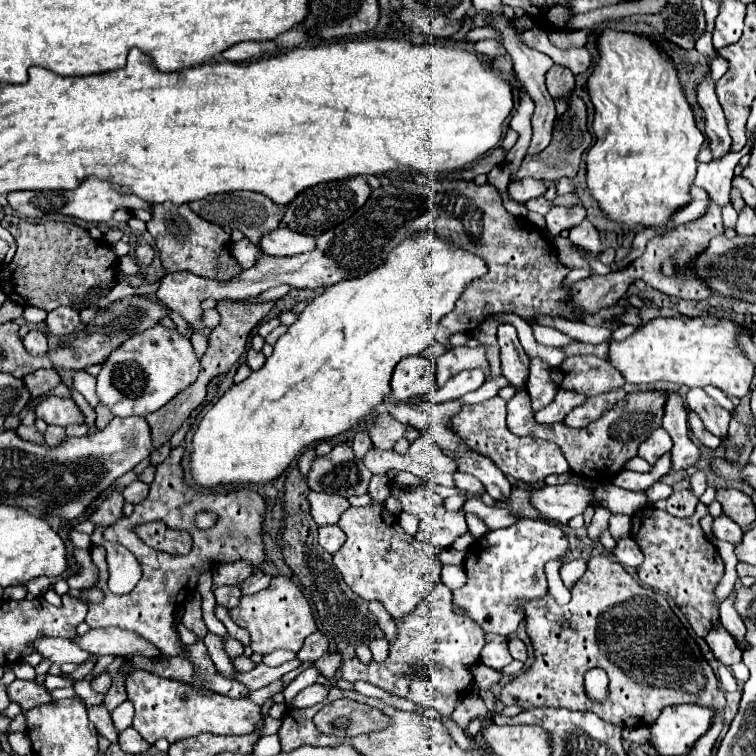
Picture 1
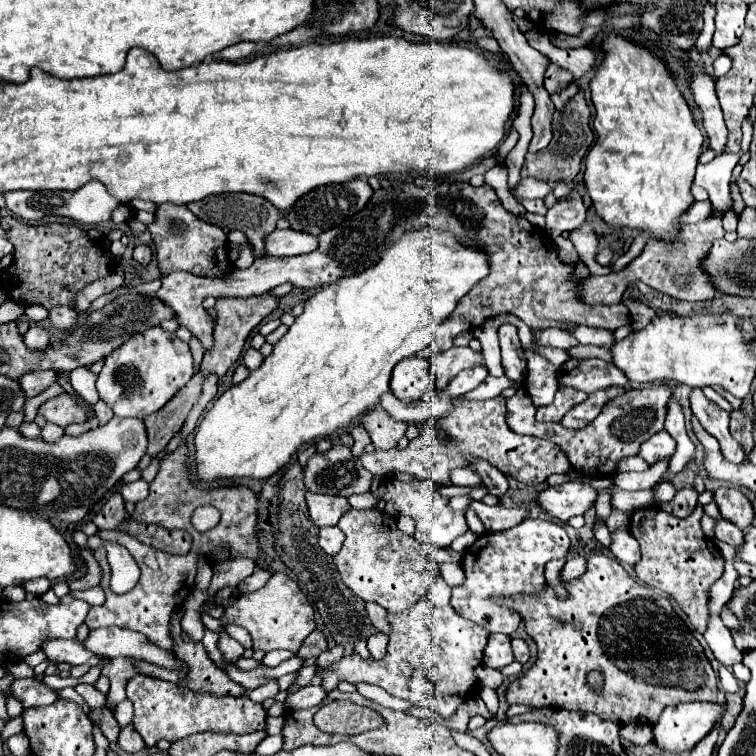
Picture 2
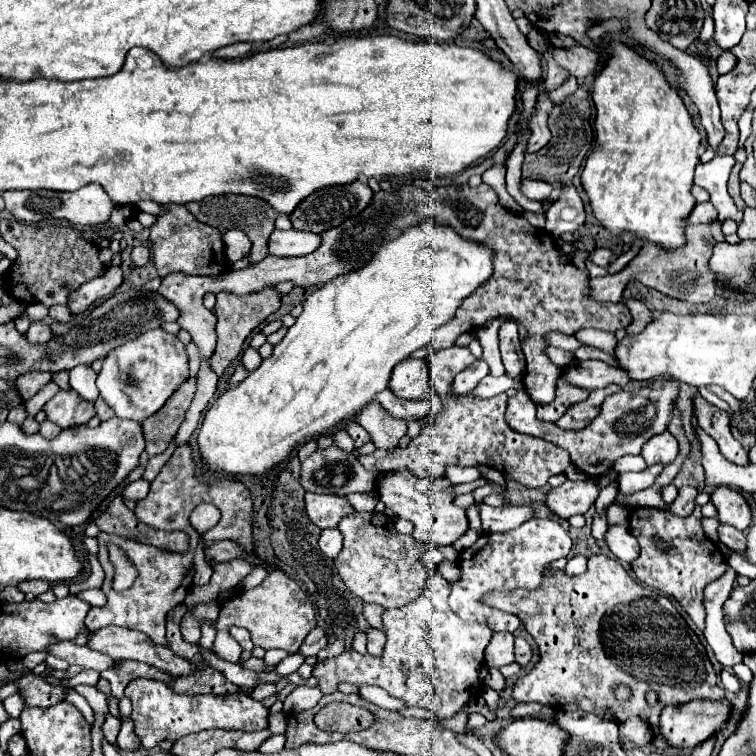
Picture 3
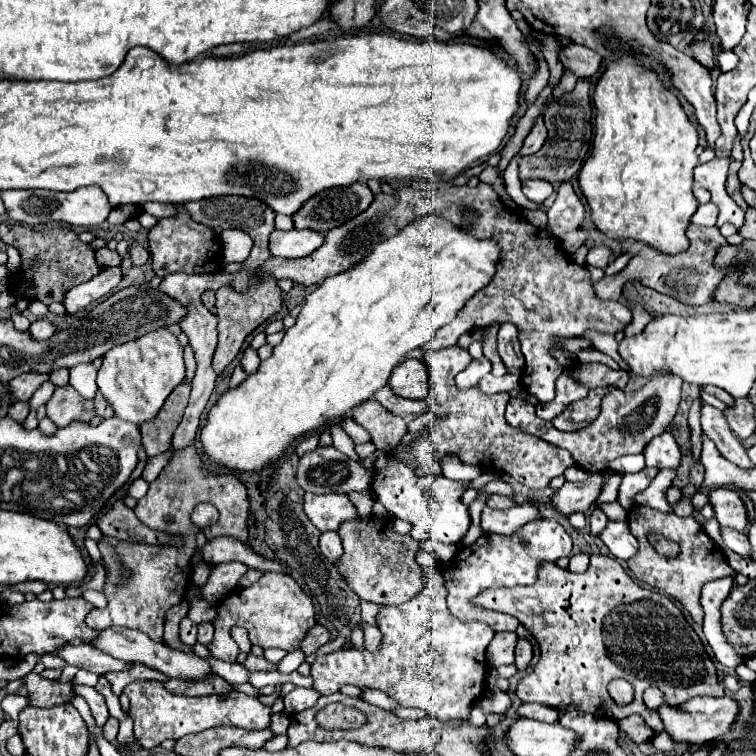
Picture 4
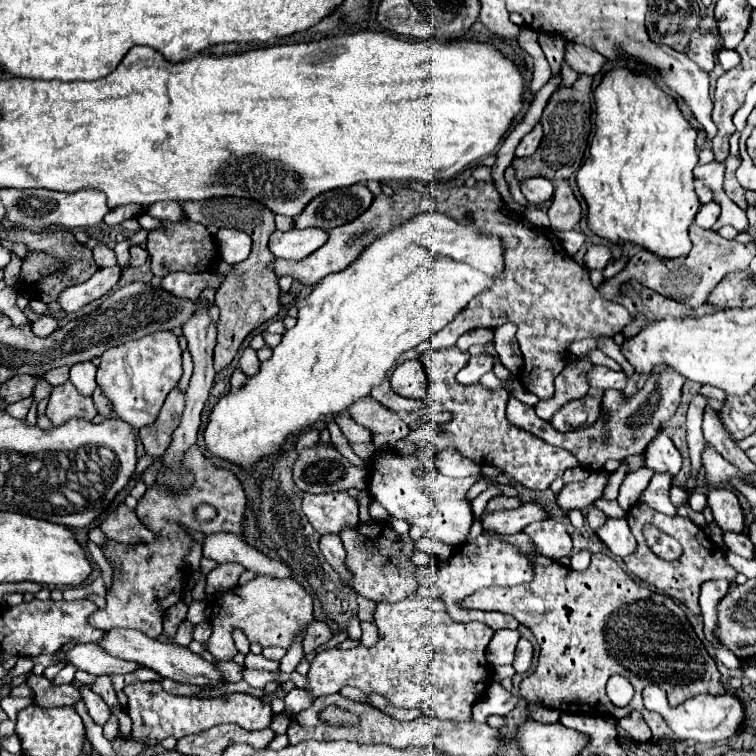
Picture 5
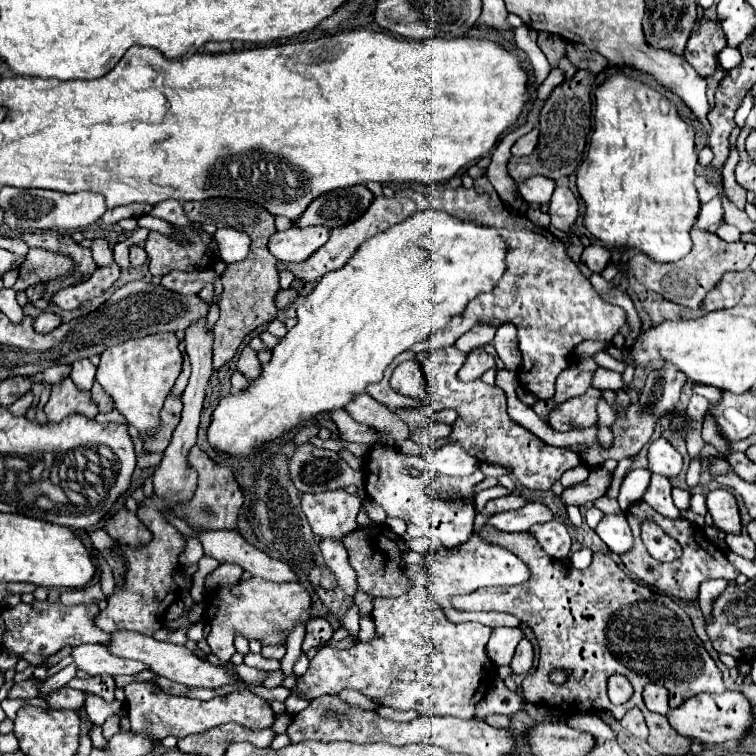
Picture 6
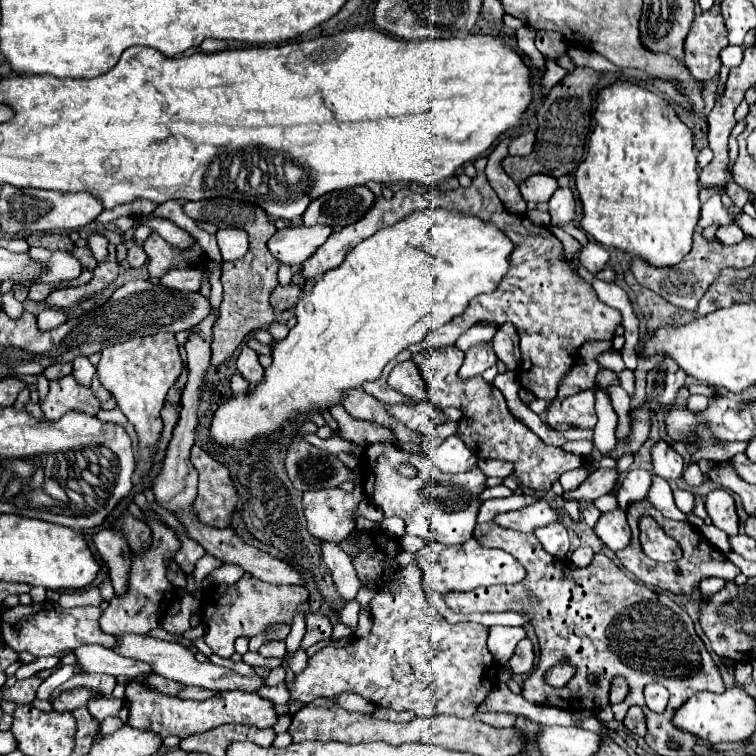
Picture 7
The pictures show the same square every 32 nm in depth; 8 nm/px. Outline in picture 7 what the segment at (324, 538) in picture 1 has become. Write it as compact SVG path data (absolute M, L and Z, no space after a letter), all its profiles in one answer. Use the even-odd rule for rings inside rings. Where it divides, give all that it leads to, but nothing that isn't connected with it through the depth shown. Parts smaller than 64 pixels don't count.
M322 542L322 558L332 572L338 592L344 596L344 600L352 600L356 596L356 592L360 590L360 580L352 566L350 556L340 548L340 544Z

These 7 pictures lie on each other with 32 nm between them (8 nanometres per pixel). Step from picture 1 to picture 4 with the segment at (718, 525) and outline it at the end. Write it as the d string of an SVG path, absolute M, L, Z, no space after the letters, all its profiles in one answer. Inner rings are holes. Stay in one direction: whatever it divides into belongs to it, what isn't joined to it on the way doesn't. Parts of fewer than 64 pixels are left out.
M720 528L720 536L722 536L722 542L724 542L726 548L748 558L748 538L746 538L746 534L732 530L732 528Z

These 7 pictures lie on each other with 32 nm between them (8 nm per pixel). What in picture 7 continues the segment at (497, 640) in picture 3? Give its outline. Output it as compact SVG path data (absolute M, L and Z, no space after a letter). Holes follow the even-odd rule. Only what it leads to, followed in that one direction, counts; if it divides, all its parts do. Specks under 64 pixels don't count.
M492 626L488 636L488 650L494 656L494 662L506 666L514 654L516 644L526 636L524 628L510 628L510 626Z

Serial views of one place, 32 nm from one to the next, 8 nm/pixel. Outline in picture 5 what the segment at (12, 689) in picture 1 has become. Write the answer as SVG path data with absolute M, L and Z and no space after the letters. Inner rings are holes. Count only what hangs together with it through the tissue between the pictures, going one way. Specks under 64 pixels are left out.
M34 672L28 674L26 678L28 686L34 692L34 704L42 708L54 708L54 706L74 706L76 700L80 700L78 690L72 684L62 684L62 686L52 686L50 680L44 676L38 676Z

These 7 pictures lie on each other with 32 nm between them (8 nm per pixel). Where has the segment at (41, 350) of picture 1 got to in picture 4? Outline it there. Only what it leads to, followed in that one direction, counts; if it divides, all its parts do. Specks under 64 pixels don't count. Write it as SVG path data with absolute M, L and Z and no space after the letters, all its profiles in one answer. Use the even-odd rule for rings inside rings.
M46 318L36 320L36 322L30 324L30 336L32 336L34 340L48 340L48 338L52 336L52 332L54 332L54 326L52 326L52 322L46 320Z

